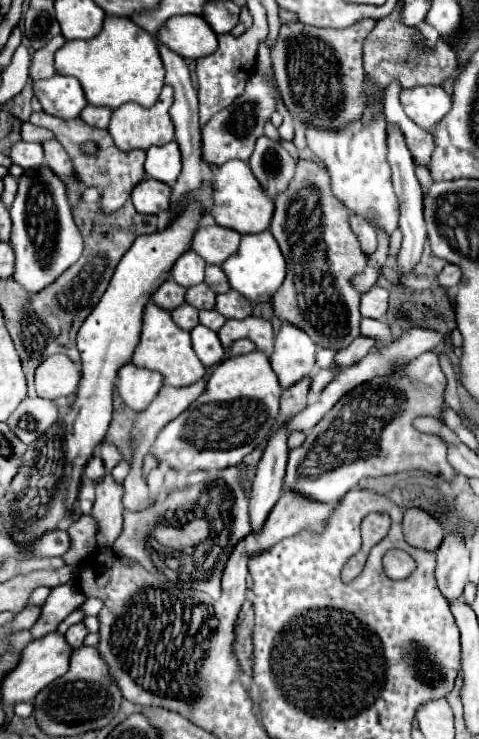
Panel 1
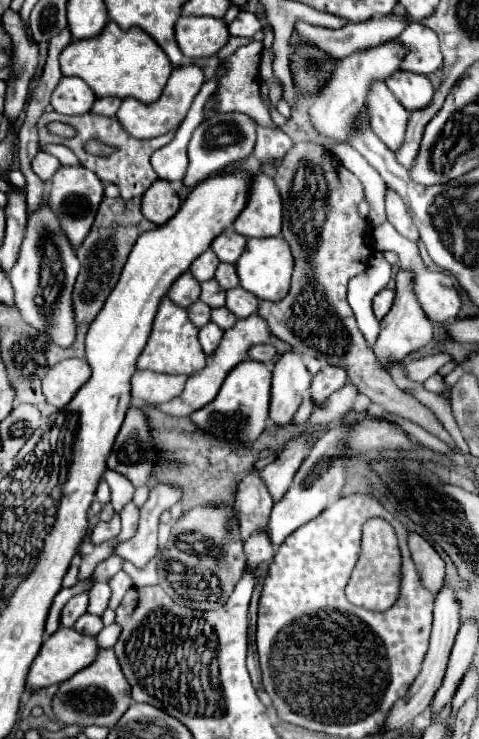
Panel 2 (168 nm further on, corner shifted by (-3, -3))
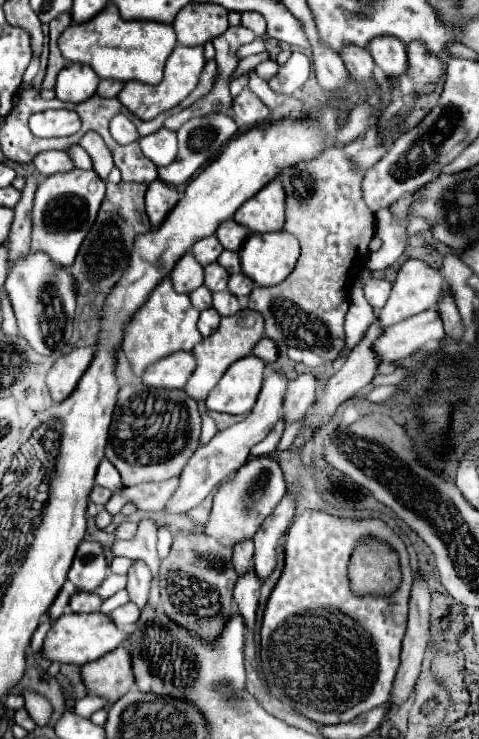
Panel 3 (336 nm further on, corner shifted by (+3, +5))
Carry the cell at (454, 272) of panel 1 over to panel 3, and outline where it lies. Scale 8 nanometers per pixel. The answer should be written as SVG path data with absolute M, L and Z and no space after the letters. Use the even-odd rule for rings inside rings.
M409 258L399 274L397 274L397 280L393 284L393 290L391 290L391 296L387 300L387 304L379 310L375 310L375 316L379 320L381 326L389 326L389 324L397 324L405 318L411 318L423 310L429 310L429 308L435 308L441 294L445 290L445 278L431 266L427 266L423 260L417 260L417 258Z

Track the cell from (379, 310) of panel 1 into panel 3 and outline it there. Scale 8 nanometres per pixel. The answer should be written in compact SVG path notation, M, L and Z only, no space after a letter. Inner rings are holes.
M371 278L371 280L365 284L365 298L367 298L367 302L369 302L373 308L385 306L385 300L389 298L389 294L391 294L391 284L389 284L387 280Z

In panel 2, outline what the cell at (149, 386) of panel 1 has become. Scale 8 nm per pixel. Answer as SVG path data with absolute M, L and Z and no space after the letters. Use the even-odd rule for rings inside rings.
M137 370L131 378L131 396L139 398L151 406L173 400L183 392L187 376L167 376L155 374L151 370Z

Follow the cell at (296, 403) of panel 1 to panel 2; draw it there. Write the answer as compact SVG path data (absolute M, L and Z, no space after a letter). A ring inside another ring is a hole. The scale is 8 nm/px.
M253 468L237 486L237 496L235 496L235 512L239 516L239 528L241 528L241 538L245 540L247 534L259 530L261 526L267 524L267 516L273 508L273 498L263 486L263 478L255 476L257 468Z

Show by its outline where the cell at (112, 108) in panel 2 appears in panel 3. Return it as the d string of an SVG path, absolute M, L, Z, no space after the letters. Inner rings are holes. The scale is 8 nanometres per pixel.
M101 80L97 94L105 96L105 98L113 98L123 90L123 86L125 86L125 82L119 82L119 80Z

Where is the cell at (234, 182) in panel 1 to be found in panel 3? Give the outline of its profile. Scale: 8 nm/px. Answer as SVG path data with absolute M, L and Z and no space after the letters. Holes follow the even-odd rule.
M273 180L247 200L233 216L251 232L279 232L285 224L285 190L279 180Z

